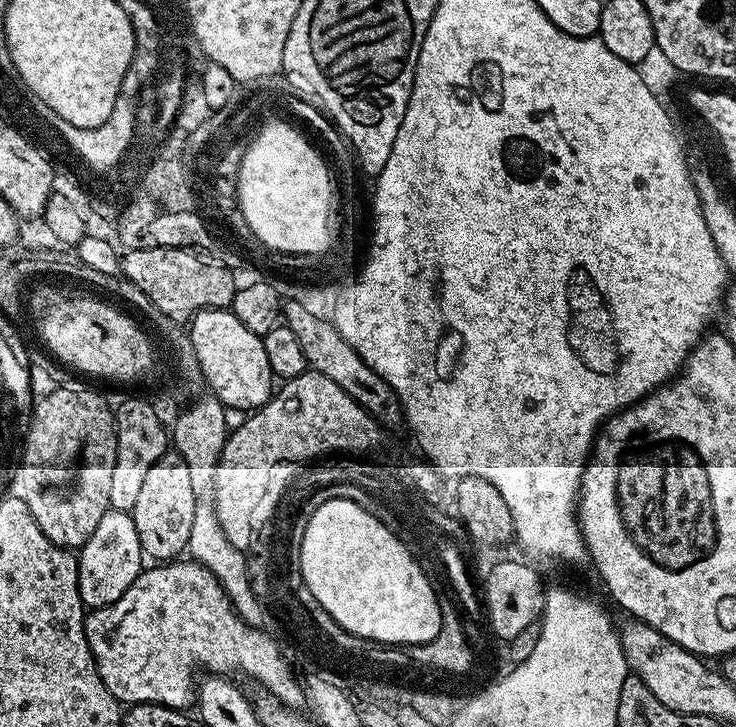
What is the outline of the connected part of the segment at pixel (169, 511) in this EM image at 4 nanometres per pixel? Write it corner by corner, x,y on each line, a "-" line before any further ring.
175,450
164,453
149,472
138,493
131,512
132,521
138,530
140,551
152,562
171,562
187,549
195,514
193,483
190,482
189,467

